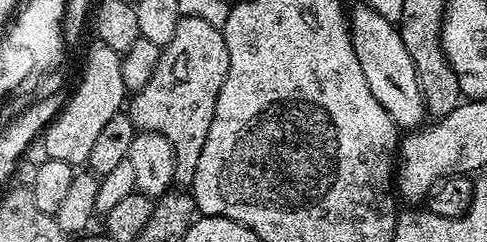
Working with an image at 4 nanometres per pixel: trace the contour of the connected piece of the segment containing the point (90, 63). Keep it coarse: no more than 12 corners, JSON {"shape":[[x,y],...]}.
{"shape":[[94,43],[42,133],[43,155],[87,165],[122,112],[121,53]]}

